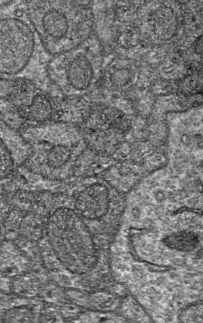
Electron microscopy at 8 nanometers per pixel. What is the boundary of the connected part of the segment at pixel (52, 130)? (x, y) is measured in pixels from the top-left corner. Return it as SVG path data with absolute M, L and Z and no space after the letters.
M55 122L44 126L23 126L21 136L32 146L32 154L23 164L30 171L49 179L70 181L73 179L73 166L88 147L80 126L72 123Z

